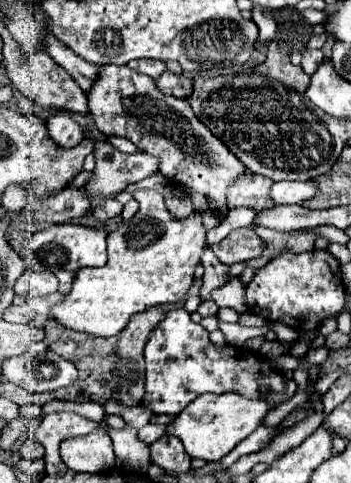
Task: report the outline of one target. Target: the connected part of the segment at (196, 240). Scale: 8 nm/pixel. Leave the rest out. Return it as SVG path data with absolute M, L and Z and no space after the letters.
M151 189L137 191L133 197L139 201L137 215L125 221L117 231L107 235L107 249L109 249L107 265L99 269L81 269L75 275L71 293L65 297L63 303L51 309L53 317L61 321L67 329L91 333L97 337L113 337L127 325L131 315L155 305L179 303L179 301L183 303L187 299L195 267L201 263L201 253L207 247L207 229L203 225L203 213L193 211L187 219L177 219L167 211L163 197Z

